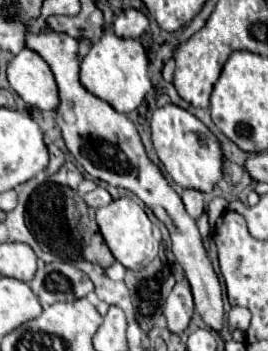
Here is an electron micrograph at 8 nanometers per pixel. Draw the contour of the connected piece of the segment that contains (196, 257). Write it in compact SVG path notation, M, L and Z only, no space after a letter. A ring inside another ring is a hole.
M39 17L35 19L35 23L31 23L31 35L27 35L27 47L39 53L55 75L55 81L59 87L59 99L61 99L61 105L57 109L57 123L61 127L65 145L71 151L71 155L85 167L85 171L91 177L101 179L113 187L121 187L121 189L135 193L155 213L155 217L169 229L173 255L181 263L185 277L193 291L195 311L211 329L215 329L221 335L221 329L223 329L221 285L211 267L207 251L201 243L199 229L195 221L187 215L181 197L167 183L161 169L147 157L137 127L123 113L117 113L109 103L91 95L79 83L77 41L71 39L69 35L47 31L45 17Z

